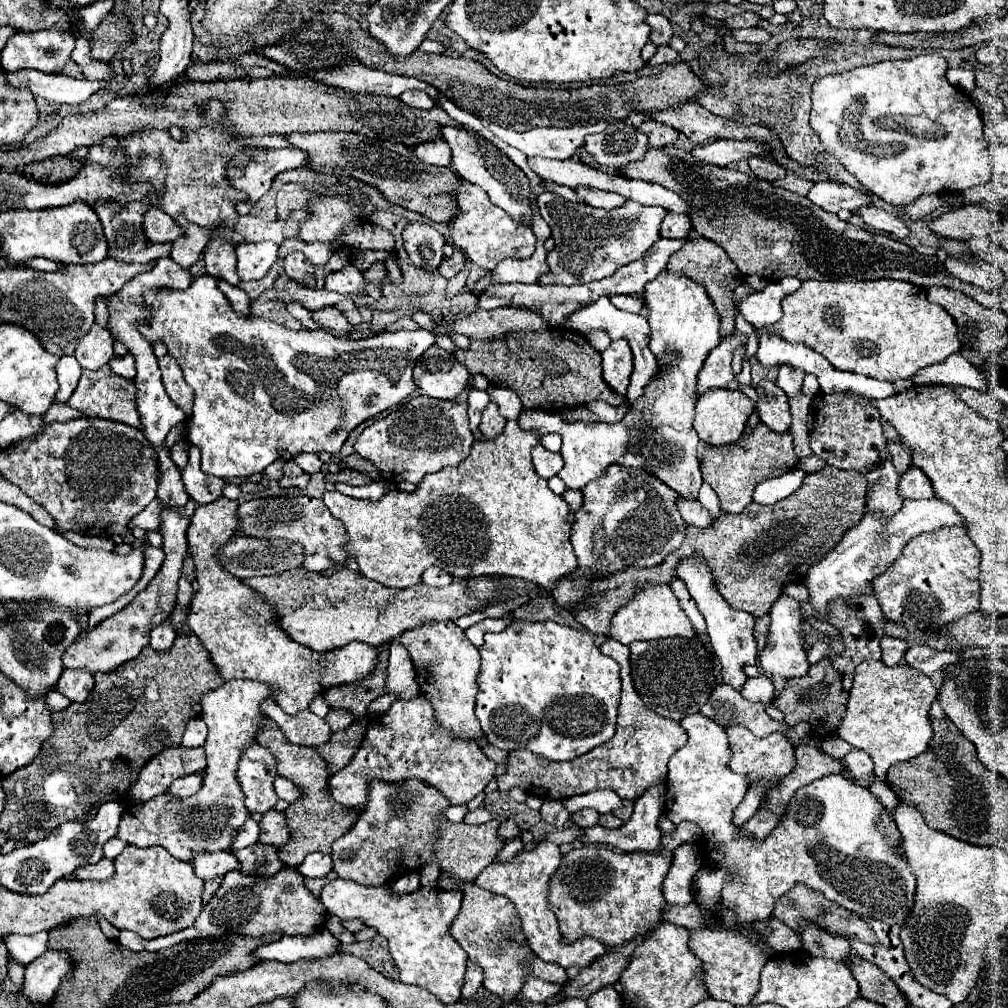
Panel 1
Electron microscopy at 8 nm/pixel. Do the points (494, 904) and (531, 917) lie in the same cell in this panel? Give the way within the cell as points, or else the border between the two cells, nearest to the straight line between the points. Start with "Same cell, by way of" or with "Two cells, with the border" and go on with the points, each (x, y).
Two cells, with the border (474, 882), (479, 887), (505, 895), (512, 901), (516, 911), (520, 914), (522, 929), (526, 934), (526, 939), (532, 951), (540, 956)

